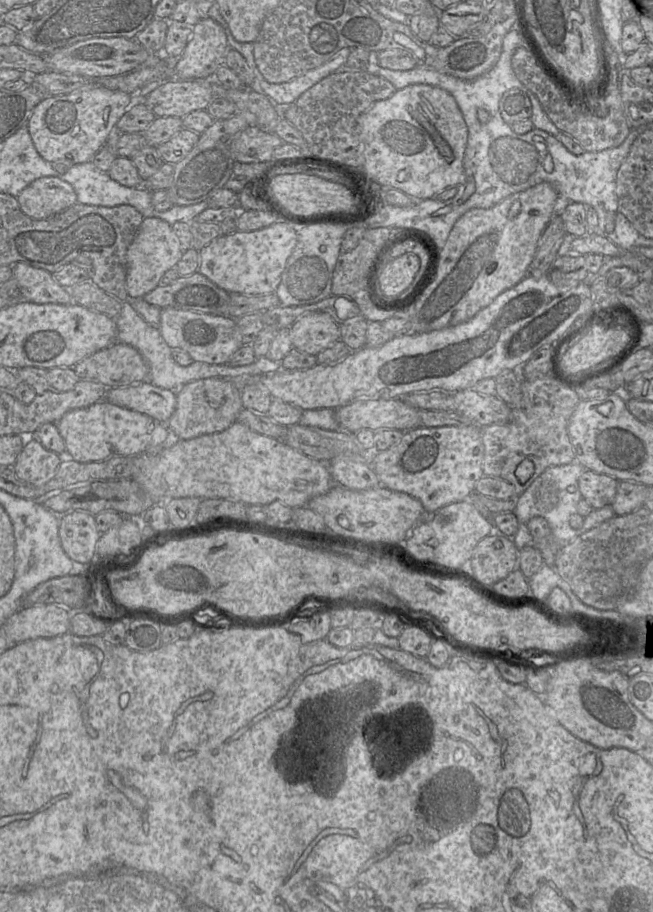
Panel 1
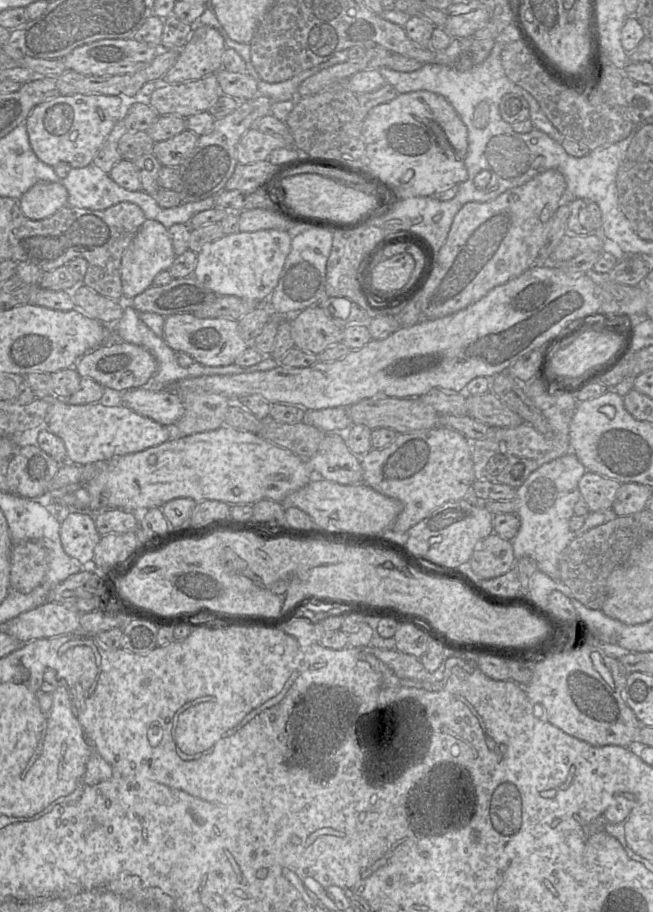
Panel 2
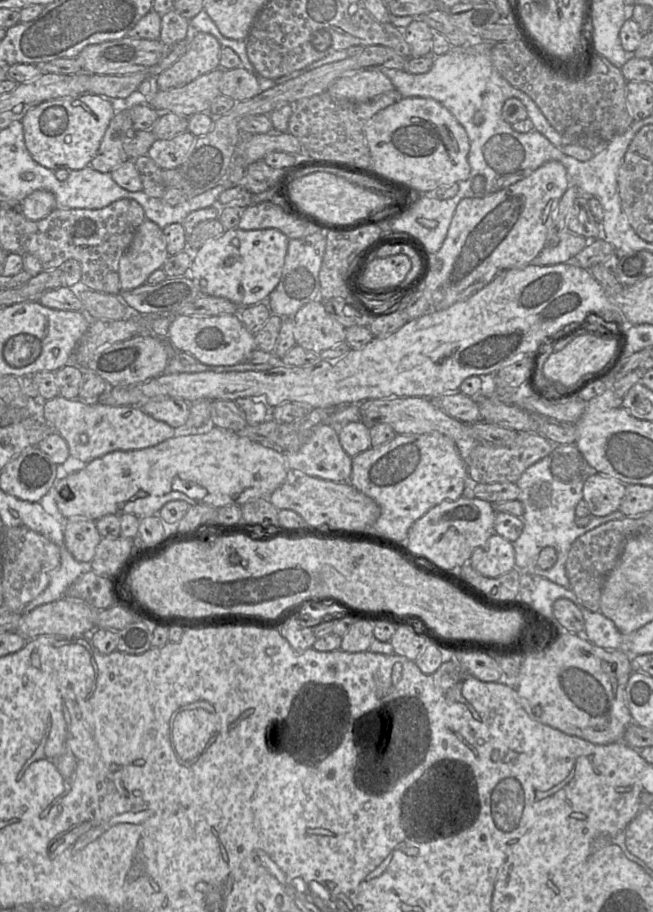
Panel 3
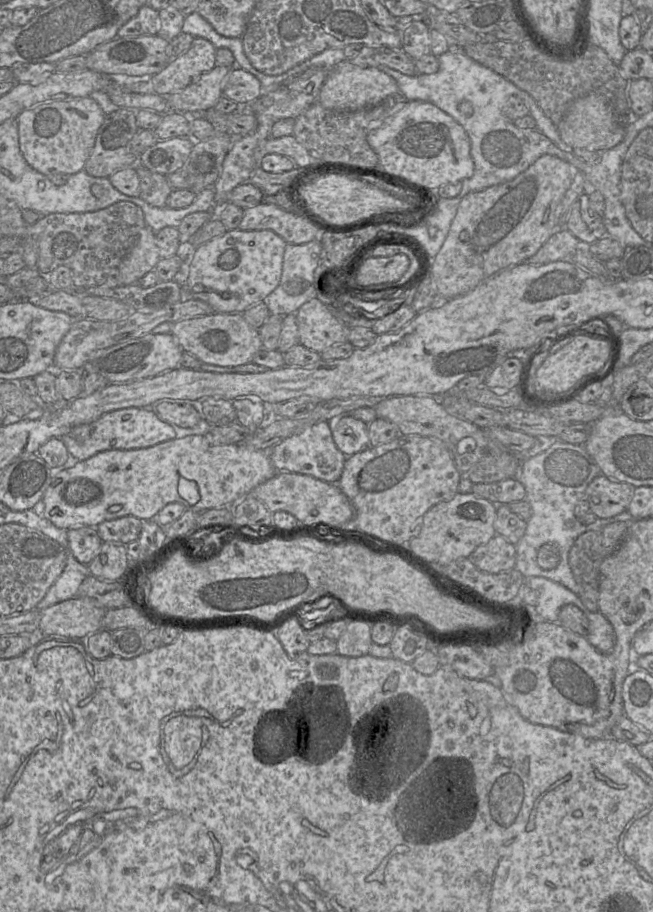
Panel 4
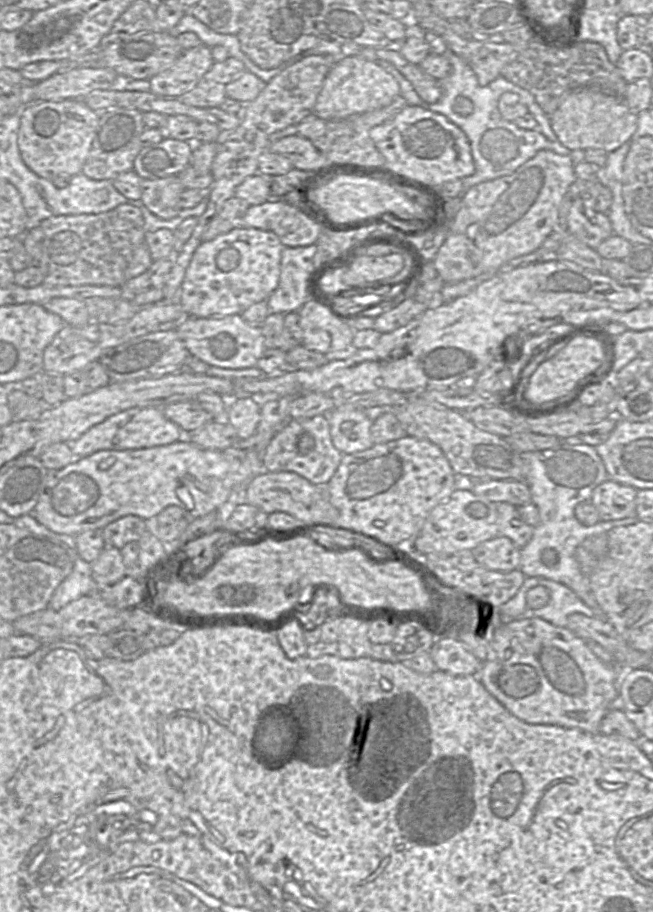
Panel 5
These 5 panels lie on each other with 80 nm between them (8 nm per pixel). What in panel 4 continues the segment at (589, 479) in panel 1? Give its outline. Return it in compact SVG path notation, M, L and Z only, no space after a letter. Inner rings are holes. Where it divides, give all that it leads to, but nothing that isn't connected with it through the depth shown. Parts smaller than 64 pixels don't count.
M601 474L588 485L585 500L598 518L611 518L627 511L634 489L629 483L609 479Z

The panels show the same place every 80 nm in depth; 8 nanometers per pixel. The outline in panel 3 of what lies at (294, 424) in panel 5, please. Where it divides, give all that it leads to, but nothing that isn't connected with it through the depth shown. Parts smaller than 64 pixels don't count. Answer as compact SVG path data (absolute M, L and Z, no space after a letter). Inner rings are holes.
M320 424L310 432L307 441L297 452L283 453L292 473L349 482L353 457L342 448L337 426Z

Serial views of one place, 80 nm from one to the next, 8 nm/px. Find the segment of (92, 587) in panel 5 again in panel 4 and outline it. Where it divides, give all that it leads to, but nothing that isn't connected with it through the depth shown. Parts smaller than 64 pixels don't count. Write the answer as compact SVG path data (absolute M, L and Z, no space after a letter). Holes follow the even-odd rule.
M68 552L67 564L63 572L33 610L42 611L54 604L75 597L79 586L88 575L87 565L80 563L71 552Z

